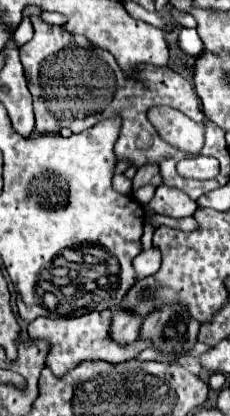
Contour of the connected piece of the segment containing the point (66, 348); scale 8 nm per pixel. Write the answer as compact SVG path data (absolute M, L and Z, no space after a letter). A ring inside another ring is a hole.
M102 311L102 313L90 313L90 315L82 315L82 317L58 317L58 319L50 319L50 317L40 317L34 319L28 325L28 335L30 339L40 339L46 341L50 345L48 353L46 353L46 367L56 375L64 375L68 371L72 371L72 367L76 367L76 363L88 361L88 359L96 359L96 361L108 361L108 363L122 363L128 359L134 359L134 355L142 349L148 347L148 341L138 339L136 343L128 345L128 347L120 347L116 345L110 337L108 337L108 327L110 327L110 317L112 311Z

